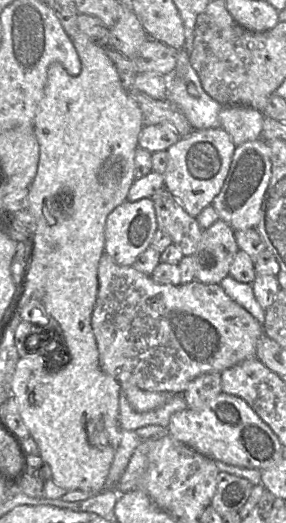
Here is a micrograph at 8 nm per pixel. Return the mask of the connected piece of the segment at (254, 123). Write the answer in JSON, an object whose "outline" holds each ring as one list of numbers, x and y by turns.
{"outline":[[224,105,219,113,220,127,239,146,261,138,264,114,243,105]]}

